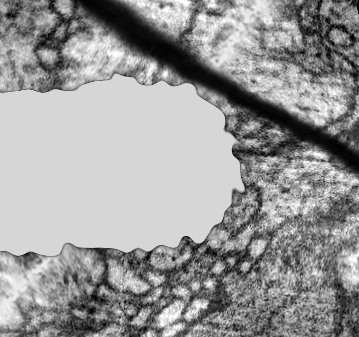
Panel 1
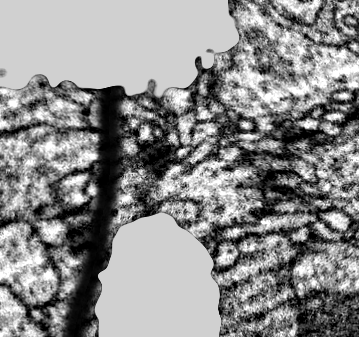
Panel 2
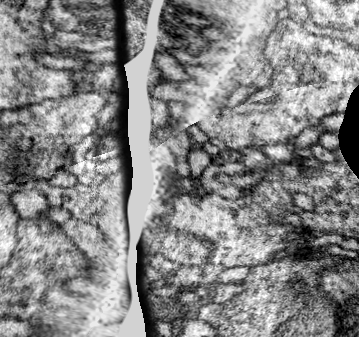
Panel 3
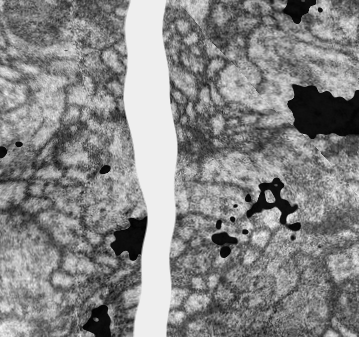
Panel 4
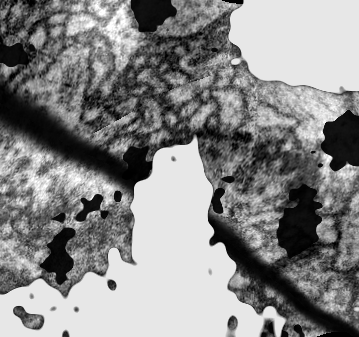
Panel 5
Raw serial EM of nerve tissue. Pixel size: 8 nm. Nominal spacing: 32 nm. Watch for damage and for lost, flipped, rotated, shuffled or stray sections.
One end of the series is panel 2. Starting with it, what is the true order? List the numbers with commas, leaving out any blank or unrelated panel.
2, 3, 4, 1, 5

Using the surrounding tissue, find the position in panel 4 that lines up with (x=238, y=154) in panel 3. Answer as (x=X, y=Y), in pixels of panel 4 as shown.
(x=261, y=115)

